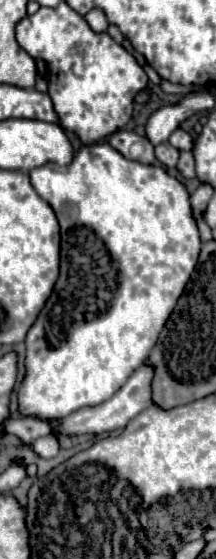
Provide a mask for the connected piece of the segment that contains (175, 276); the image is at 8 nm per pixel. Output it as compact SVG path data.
M106 141L84 145L82 149L78 149L74 153L74 157L68 165L46 163L46 165L34 167L28 175L30 175L30 183L36 189L36 193L44 201L48 201L50 207L54 209L54 213L60 221L60 233L62 233L60 277L56 281L54 293L50 295L50 299L44 305L42 313L38 315L34 327L26 335L26 359L24 359L26 373L24 373L24 381L18 387L18 411L26 417L36 417L36 419L48 421L48 419L64 419L78 409L94 407L94 405L100 405L102 401L110 399L126 383L130 373L134 373L134 369L138 369L144 363L150 349L156 345L156 339L158 339L164 323L168 321L178 297L182 295L182 291L194 271L194 265L196 265L198 253L200 253L200 235L198 235L198 227L196 227L196 221L190 211L190 197L188 197L184 185L178 179L170 177L162 167L144 165L144 163L126 159L114 147L110 147Z

